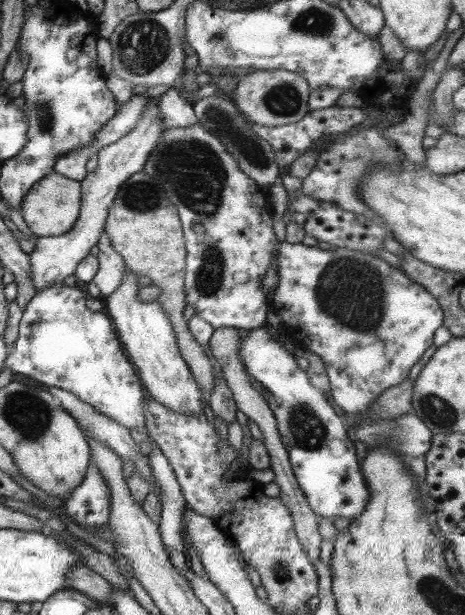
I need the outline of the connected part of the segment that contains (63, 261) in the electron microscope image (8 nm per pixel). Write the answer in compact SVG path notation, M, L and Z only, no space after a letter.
M163 94L148 97L134 128L120 140L104 146L94 156L97 162L96 169L92 173L87 173L84 180L79 182L81 184L80 209L72 228L58 236L41 236L35 240L34 250L28 254L30 282L35 286L35 292L51 284L62 283L65 277L75 272L78 262L97 243L108 215L107 209L112 205L118 187L132 174L144 169L148 155L154 151L162 133L167 130L159 113L159 100L162 97Z

